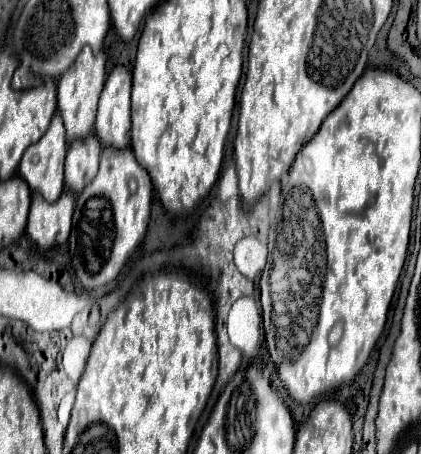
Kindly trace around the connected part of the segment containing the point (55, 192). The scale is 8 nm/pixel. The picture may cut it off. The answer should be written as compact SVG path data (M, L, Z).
M57 111L47 133L25 151L19 167L21 179L25 179L31 191L41 193L43 199L49 203L55 203L65 189L63 187L65 155L67 155L67 141L63 133L63 119L59 117Z

